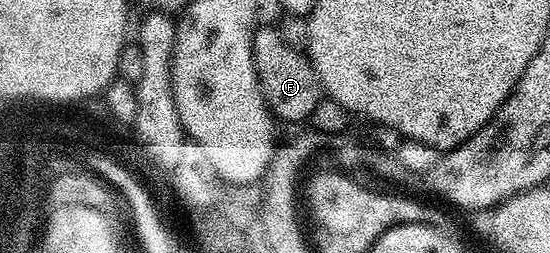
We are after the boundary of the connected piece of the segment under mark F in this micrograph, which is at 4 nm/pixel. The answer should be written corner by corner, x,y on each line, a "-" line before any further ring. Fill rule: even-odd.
260,25
257,26
256,36
252,39
252,56
264,100
267,101
273,116
277,120
285,119
288,123
311,120
314,105
318,105
322,97
322,88
316,68
307,54
286,45
286,41
282,41
282,33
275,26

